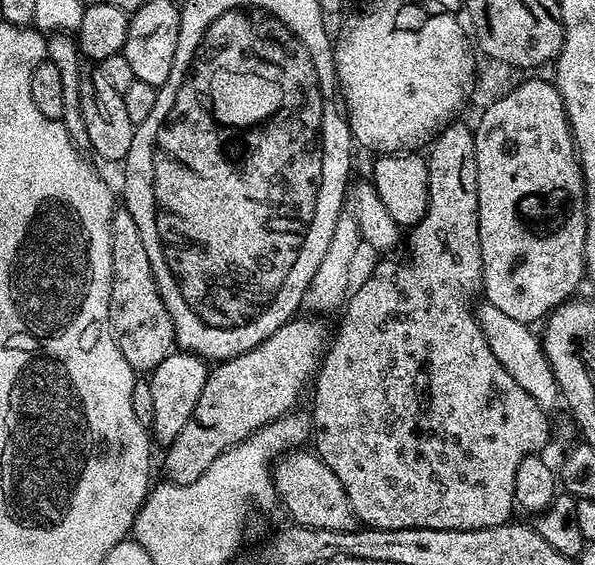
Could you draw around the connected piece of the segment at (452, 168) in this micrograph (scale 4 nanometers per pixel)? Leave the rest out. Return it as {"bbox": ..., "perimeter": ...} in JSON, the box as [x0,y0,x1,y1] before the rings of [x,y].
{"bbox":[312,121,550,531],"perimeter":[[[455,121],[455,122],[452,122],[452,123],[450,123],[450,124],[449,124],[449,125],[447,125],[447,126],[446,126],[446,127],[445,127],[445,128],[444,128],[444,129],[443,129],[443,131],[441,131],[441,133],[440,133],[440,134],[439,134],[439,135],[438,135],[438,137],[437,137],[437,139],[435,139],[435,140],[434,140],[434,142],[433,142],[433,143],[431,143],[431,144],[429,144],[429,147],[428,147],[428,152],[429,152],[429,151],[430,151],[430,155],[429,155],[429,154],[428,154],[428,158],[427,158],[427,159],[426,159],[426,164],[427,164],[427,165],[428,165],[428,209],[427,209],[427,210],[426,210],[426,212],[425,212],[425,213],[424,213],[424,217],[423,217],[423,218],[422,218],[422,219],[421,219],[421,220],[420,220],[420,222],[419,222],[419,223],[418,223],[418,224],[417,224],[417,225],[416,225],[416,226],[414,226],[414,227],[412,227],[412,228],[409,228],[409,231],[408,231],[408,235],[410,235],[410,260],[408,260],[408,261],[407,261],[407,263],[406,263],[406,267],[398,267],[398,263],[397,263],[397,261],[396,261],[396,260],[394,260],[394,259],[390,259],[390,258],[394,258],[394,257],[386,257],[386,258],[383,258],[383,259],[386,259],[386,260],[384,260],[384,261],[383,261],[383,263],[378,263],[378,264],[376,264],[376,265],[375,265],[375,267],[374,267],[374,272],[372,272],[372,273],[371,273],[371,275],[370,275],[370,276],[368,276],[368,277],[367,277],[367,279],[366,279],[366,280],[364,280],[364,281],[363,281],[363,283],[362,283],[362,284],[360,284],[360,285],[359,285],[359,287],[358,287],[358,284],[357,284],[357,286],[355,286],[355,287],[354,287],[354,288],[353,288],[353,291],[352,291],[352,294],[351,294],[351,295],[350,295],[350,296],[349,296],[349,298],[347,298],[347,300],[346,300],[346,302],[345,302],[345,304],[344,304],[344,310],[343,310],[343,311],[342,311],[342,312],[341,312],[341,315],[342,315],[342,314],[343,314],[343,315],[342,315],[342,324],[340,324],[340,325],[339,325],[339,327],[338,327],[338,336],[336,336],[336,337],[335,337],[335,339],[334,339],[334,336],[333,336],[333,339],[332,339],[332,342],[331,342],[331,343],[330,343],[330,344],[329,344],[329,347],[328,347],[328,350],[327,350],[327,351],[326,351],[326,352],[325,352],[325,354],[323,354],[323,356],[322,356],[322,358],[321,358],[321,360],[320,360],[320,366],[319,366],[319,368],[318,368],[318,370],[317,370],[317,372],[316,372],[316,378],[315,378],[315,379],[314,379],[314,380],[313,380],[313,383],[312,383],[312,395],[313,395],[313,391],[314,391],[314,415],[313,415],[313,414],[312,414],[312,444],[313,444],[313,443],[314,443],[314,447],[315,447],[315,448],[314,448],[314,447],[313,447],[313,450],[314,450],[314,451],[315,451],[315,452],[316,452],[316,454],[317,454],[317,456],[318,456],[318,458],[320,458],[320,459],[322,459],[322,460],[323,460],[323,461],[324,461],[324,465],[328,465],[328,469],[332,469],[332,473],[333,473],[333,474],[334,474],[334,475],[335,475],[335,476],[336,476],[336,477],[340,477],[340,485],[344,485],[344,493],[348,493],[348,505],[352,505],[352,509],[353,509],[353,510],[354,510],[354,518],[355,518],[355,520],[357,520],[357,522],[358,522],[358,523],[359,523],[359,524],[362,524],[362,525],[365,525],[365,526],[368,526],[368,527],[379,527],[379,528],[380,528],[380,529],[412,529],[412,528],[413,528],[413,527],[415,527],[415,528],[416,528],[416,529],[460,529],[460,530],[461,530],[461,531],[471,531],[471,530],[472,530],[472,529],[484,529],[484,528],[485,528],[485,527],[495,527],[495,526],[496,526],[496,525],[504,525],[504,524],[505,524],[505,523],[509,523],[509,522],[511,522],[511,519],[512,519],[512,516],[513,516],[513,515],[510,515],[510,514],[512,514],[512,513],[513,513],[513,514],[515,514],[515,511],[516,511],[516,508],[515,508],[515,506],[514,506],[514,482],[515,482],[515,481],[516,481],[516,468],[518,468],[518,466],[519,466],[519,465],[520,465],[520,461],[524,461],[524,457],[528,457],[528,456],[529,456],[529,455],[536,455],[536,454],[539,454],[539,452],[541,452],[541,451],[542,451],[542,450],[543,450],[543,449],[542,449],[542,448],[541,448],[541,447],[542,447],[542,446],[544,446],[544,445],[545,445],[545,443],[546,443],[546,442],[548,442],[548,441],[549,441],[549,439],[550,439],[550,423],[549,423],[549,421],[548,421],[548,420],[546,420],[546,415],[547,415],[547,412],[546,412],[546,411],[545,411],[545,410],[544,410],[544,408],[542,408],[542,407],[541,407],[541,406],[540,406],[540,404],[539,404],[539,403],[537,403],[537,401],[536,401],[536,400],[534,400],[534,398],[532,398],[532,396],[530,396],[530,394],[529,394],[529,393],[527,393],[527,392],[526,392],[526,391],[525,391],[525,390],[524,390],[524,389],[520,389],[520,385],[516,385],[516,381],[515,381],[515,380],[514,380],[514,379],[513,379],[513,378],[512,378],[512,377],[508,377],[508,369],[504,369],[504,365],[500,365],[500,361],[496,361],[496,353],[492,353],[492,349],[491,349],[491,348],[490,348],[490,346],[489,346],[489,345],[488,345],[488,341],[487,341],[487,340],[486,340],[486,338],[485,338],[485,337],[484,337],[484,333],[483,333],[483,332],[482,332],[482,330],[481,330],[481,329],[480,329],[480,325],[479,325],[479,324],[478,324],[478,317],[477,317],[477,314],[475,314],[475,312],[474,312],[474,311],[473,311],[473,310],[472,310],[472,303],[471,303],[471,307],[470,307],[470,295],[474,295],[474,294],[476,294],[476,293],[477,293],[477,294],[479,294],[479,291],[480,291],[480,288],[481,288],[481,286],[482,286],[482,250],[481,250],[481,249],[480,249],[480,221],[479,221],[479,220],[478,220],[478,174],[477,174],[477,173],[476,173],[476,145],[475,145],[475,144],[474,144],[474,132],[473,132],[473,130],[471,130],[471,128],[470,128],[470,127],[469,127],[469,126],[468,126],[468,127],[467,127],[467,128],[466,128],[466,127],[465,127],[465,125],[464,125],[464,124],[462,124],[462,121]]]}

